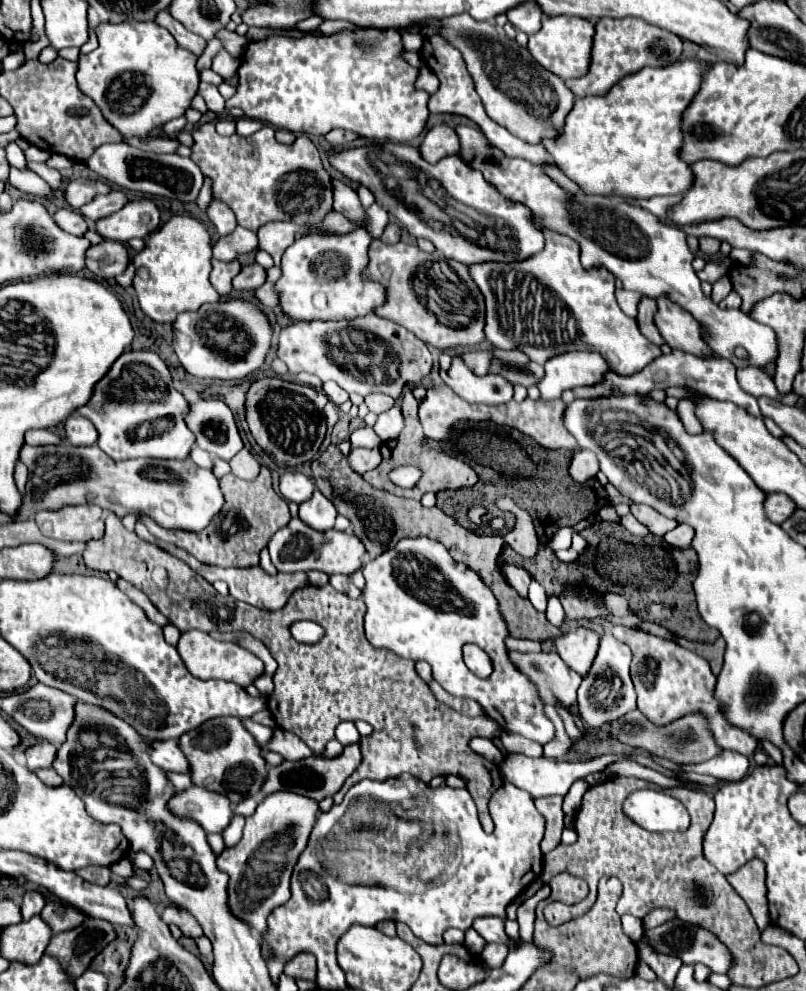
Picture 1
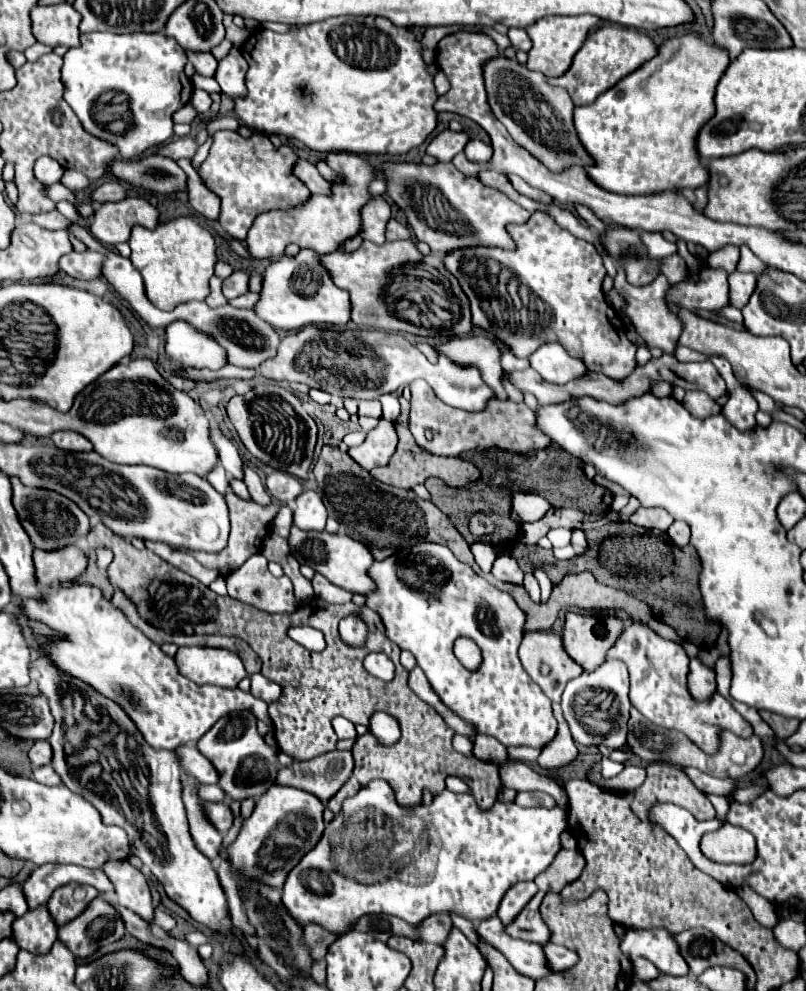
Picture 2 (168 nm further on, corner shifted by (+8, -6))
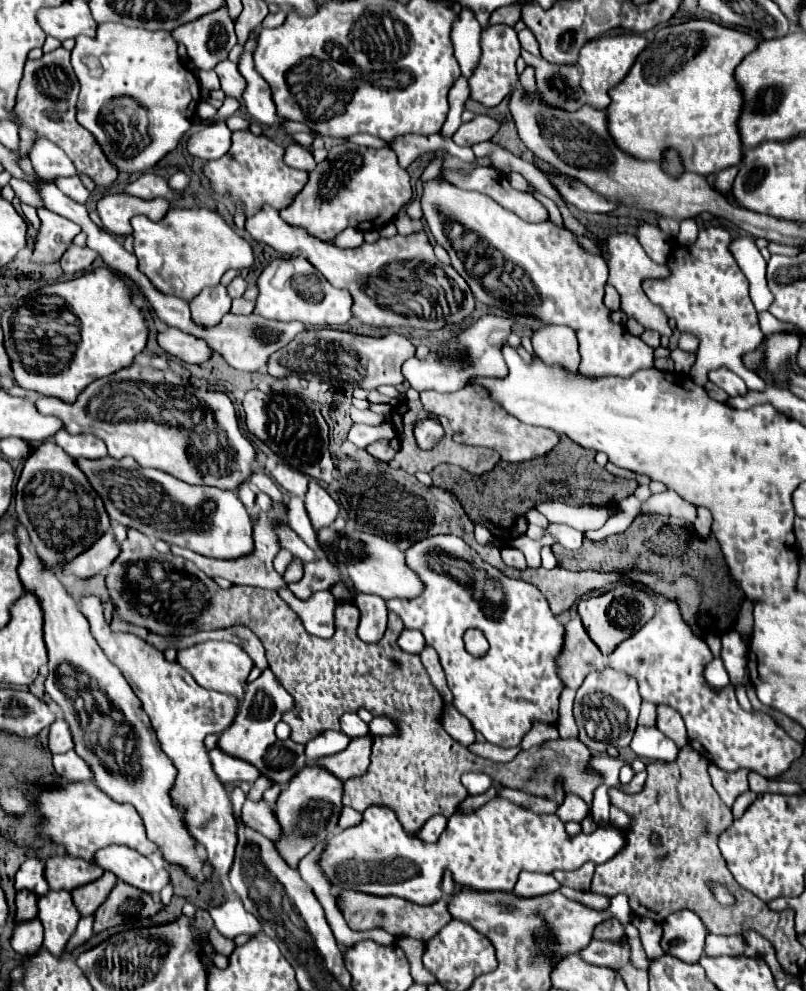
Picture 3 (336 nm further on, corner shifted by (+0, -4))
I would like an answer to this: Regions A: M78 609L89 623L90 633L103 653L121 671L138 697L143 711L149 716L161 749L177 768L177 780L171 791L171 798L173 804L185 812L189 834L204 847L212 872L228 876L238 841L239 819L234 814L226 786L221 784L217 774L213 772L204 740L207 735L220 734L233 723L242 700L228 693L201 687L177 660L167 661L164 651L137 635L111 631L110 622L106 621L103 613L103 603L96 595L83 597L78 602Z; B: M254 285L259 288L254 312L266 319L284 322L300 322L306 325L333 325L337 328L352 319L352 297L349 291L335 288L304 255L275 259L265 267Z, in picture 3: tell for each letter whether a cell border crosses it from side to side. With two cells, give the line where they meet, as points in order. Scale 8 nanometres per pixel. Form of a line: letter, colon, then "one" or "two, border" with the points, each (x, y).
A: one
B: one

